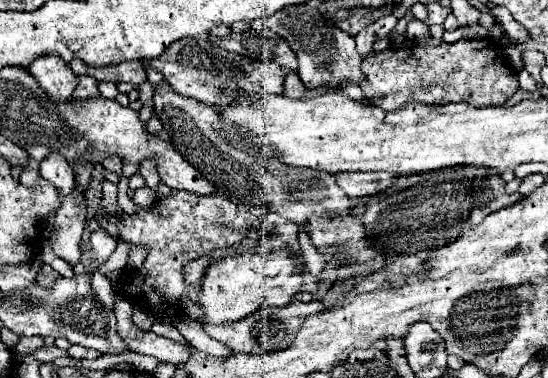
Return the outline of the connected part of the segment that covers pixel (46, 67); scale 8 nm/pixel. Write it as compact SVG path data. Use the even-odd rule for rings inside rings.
M43 56L43 60L35 60L29 72L39 80L39 86L51 96L51 100L69 100L77 88L77 76L67 64L63 64L63 60L59 60L59 56Z

